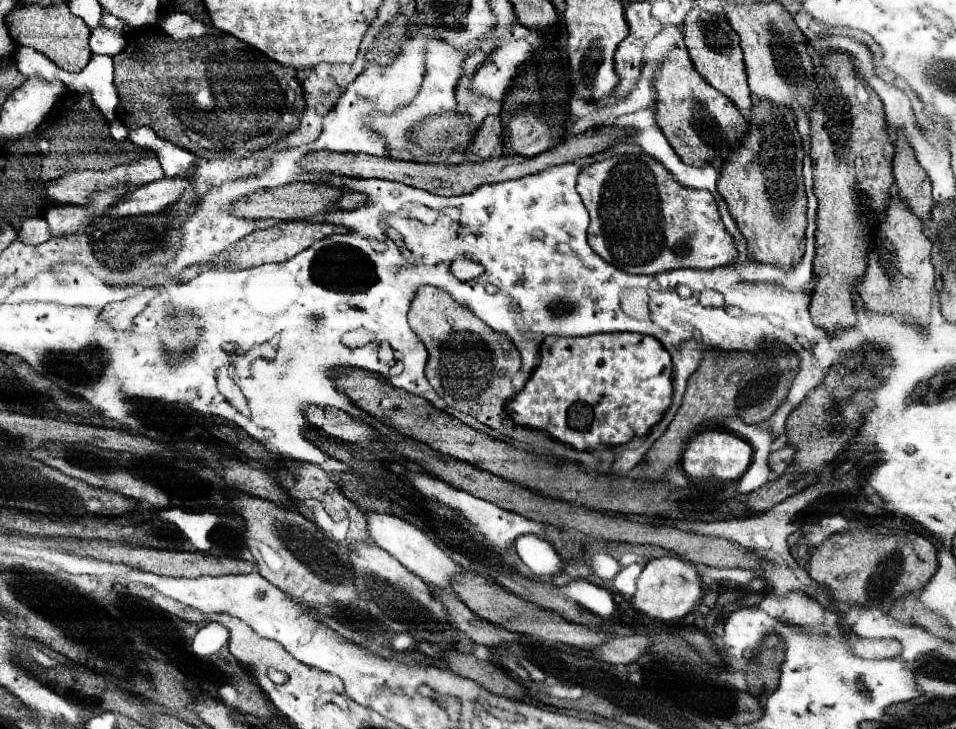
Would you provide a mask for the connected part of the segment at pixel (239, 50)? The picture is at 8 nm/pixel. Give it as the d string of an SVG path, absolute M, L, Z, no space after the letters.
M148 27L148 45L146 43L146 33L144 31L134 31L134 35L128 35L128 43L126 43L126 49L118 55L114 55L114 85L118 89L118 97L120 97L120 107L122 111L128 111L128 115L120 115L120 121L128 127L128 129L136 129L136 127L142 127L142 125L148 125L152 127L162 139L198 155L198 157L244 157L252 151L258 151L258 149L264 149L268 147L270 143L278 141L280 137L284 137L286 133L294 131L300 123L300 113L304 109L304 95L302 95L302 87L300 87L300 81L296 77L296 69L292 67L284 67L276 61L270 61L262 51L246 45L244 41L232 37L232 35L204 35L200 39L190 39L190 41L176 41L172 37L168 37L164 31L156 31L156 29L150 29Z

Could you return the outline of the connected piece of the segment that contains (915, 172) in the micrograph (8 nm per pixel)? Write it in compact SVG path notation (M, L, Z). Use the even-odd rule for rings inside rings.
M900 133L896 139L896 155L894 155L894 177L898 185L898 195L908 199L908 207L920 219L930 217L932 201L932 183L928 181L926 171L920 167L908 137Z

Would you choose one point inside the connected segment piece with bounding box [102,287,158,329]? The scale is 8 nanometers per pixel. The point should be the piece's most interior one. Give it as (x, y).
(120, 314)

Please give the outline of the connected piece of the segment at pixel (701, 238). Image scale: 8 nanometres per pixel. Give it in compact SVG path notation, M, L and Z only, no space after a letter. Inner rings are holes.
M646 153L592 161L580 171L576 187L590 213L590 247L626 273L654 275L670 269L716 269L736 263L736 241L720 219L714 195L680 185L660 161Z

